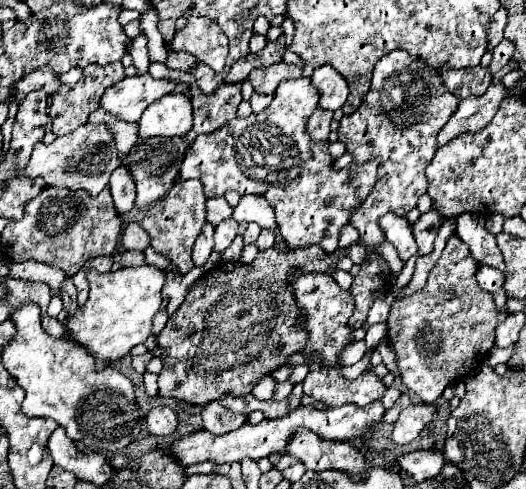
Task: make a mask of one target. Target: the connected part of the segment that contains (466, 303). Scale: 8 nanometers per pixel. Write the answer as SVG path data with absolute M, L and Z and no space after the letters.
M452 235L446 243L446 249L440 261L432 269L426 285L412 295L394 299L392 303L392 309L388 315L388 341L396 351L400 379L424 403L434 403L436 399L440 399L442 391L452 381L466 377L472 369L476 369L484 361L486 353L494 345L496 325L508 317L508 311L498 311L492 295L480 289L476 281L476 269L478 269L478 263L470 255L468 245L458 235Z

